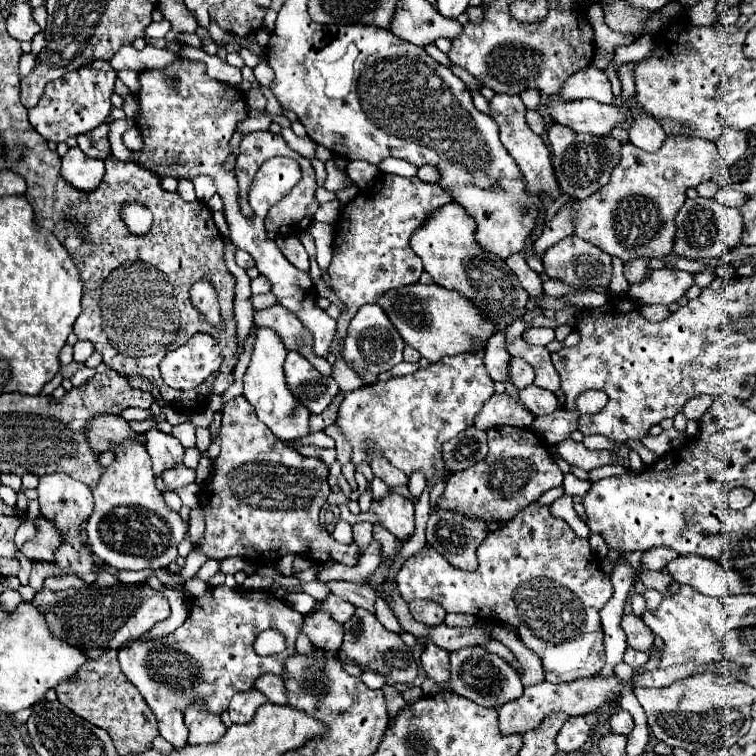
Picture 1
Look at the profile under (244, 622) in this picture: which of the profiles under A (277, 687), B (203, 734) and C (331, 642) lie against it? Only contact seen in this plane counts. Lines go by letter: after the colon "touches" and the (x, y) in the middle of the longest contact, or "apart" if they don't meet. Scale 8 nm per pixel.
A: touches (265, 674)
B: touches (184, 715)
C: touches (302, 623)

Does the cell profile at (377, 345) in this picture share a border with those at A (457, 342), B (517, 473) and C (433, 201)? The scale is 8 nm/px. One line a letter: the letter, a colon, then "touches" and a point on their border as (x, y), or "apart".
A: touches (391, 323)
B: apart
C: touches (353, 316)

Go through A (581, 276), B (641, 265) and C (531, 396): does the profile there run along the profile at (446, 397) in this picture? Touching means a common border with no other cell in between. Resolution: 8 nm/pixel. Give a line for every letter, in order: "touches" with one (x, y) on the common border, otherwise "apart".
A: apart
B: apart
C: apart

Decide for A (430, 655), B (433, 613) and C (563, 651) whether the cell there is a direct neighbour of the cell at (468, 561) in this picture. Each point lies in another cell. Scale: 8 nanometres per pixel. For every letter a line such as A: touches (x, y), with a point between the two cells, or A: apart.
A: apart
B: apart
C: touches (453, 564)

